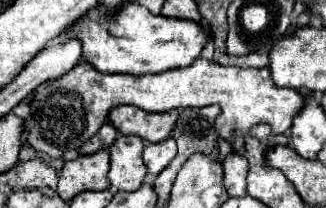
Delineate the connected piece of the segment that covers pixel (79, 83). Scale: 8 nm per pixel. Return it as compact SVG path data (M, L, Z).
M196 59L192 67L172 69L158 75L104 75L88 61L82 61L68 75L40 85L28 103L30 117L24 119L26 143L50 159L62 157L66 151L78 151L88 143L98 129L108 123L108 113L120 105L134 105L148 113L164 113L184 107L220 105L221 113L214 128L222 139L230 141L244 135L248 127L268 123L272 133L284 133L290 129L294 117L304 107L304 95L296 89L276 87L270 69L262 67L222 67L208 59Z

